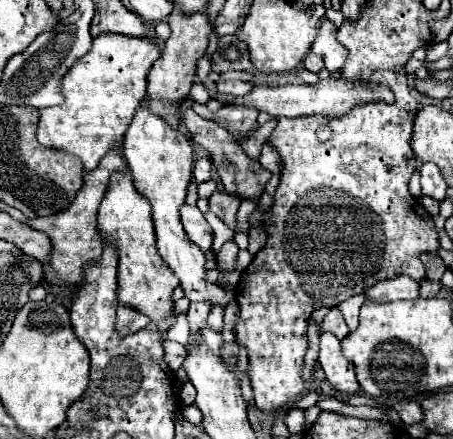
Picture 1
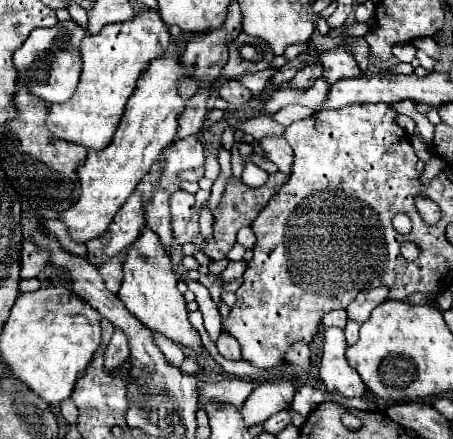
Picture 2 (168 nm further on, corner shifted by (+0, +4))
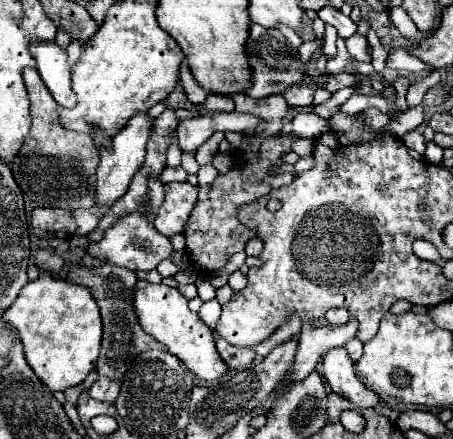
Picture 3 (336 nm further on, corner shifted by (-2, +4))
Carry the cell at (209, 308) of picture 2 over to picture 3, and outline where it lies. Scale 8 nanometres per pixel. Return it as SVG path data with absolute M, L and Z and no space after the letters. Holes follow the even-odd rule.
M214 298L214 300L204 302L202 308L198 310L198 316L200 316L200 320L204 320L214 330L216 328L216 322L220 318L220 304L218 304L218 300Z

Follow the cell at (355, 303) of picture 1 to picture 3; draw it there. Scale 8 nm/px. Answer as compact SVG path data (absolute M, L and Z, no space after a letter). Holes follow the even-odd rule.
M352 338L350 342L346 342L344 348L346 348L346 352L348 352L348 356L350 356L352 362L360 360L360 356L362 356L362 342L358 338Z

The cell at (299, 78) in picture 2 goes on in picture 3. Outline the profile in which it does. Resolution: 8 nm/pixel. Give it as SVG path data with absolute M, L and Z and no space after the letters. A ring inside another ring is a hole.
M308 84L290 86L290 88L284 92L284 98L286 98L288 106L308 108L308 106L312 106L312 100L314 100L314 88L308 86Z

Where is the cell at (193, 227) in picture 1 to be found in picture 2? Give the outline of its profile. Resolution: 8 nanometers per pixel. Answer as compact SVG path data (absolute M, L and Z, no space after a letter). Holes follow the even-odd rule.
M178 190L170 198L170 210L172 210L172 232L178 244L192 242L200 234L200 222L198 222L198 210L194 206L194 196Z

